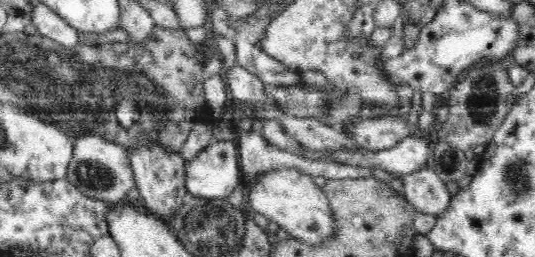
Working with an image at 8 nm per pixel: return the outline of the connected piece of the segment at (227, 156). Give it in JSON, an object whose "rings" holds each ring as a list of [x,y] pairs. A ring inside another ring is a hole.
{"rings":[[[232,140],[214,141],[187,165],[187,191],[195,197],[220,201],[232,195],[240,182],[239,149]]]}

